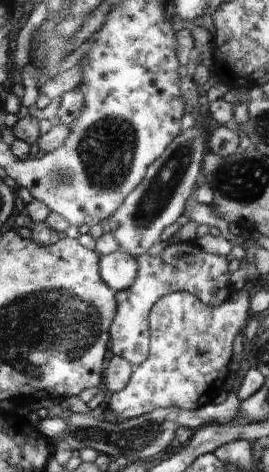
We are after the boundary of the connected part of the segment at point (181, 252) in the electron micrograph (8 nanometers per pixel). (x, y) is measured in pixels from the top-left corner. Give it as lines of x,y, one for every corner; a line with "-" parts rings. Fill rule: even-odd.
196,241
168,246
160,254
136,257
138,272
129,289
116,294
116,312
109,329
109,354
122,357
132,367
147,359
150,348
148,317
158,299
171,292
189,292
201,303
217,307
232,294
226,257
208,254

